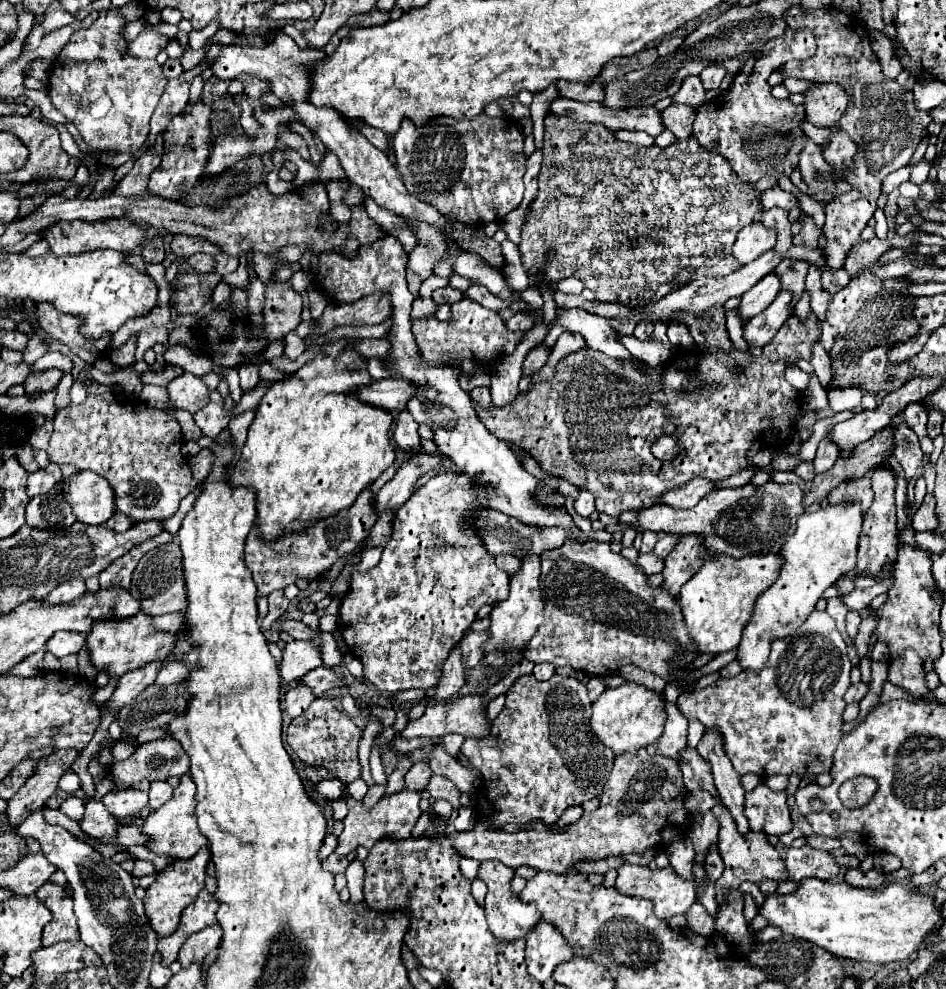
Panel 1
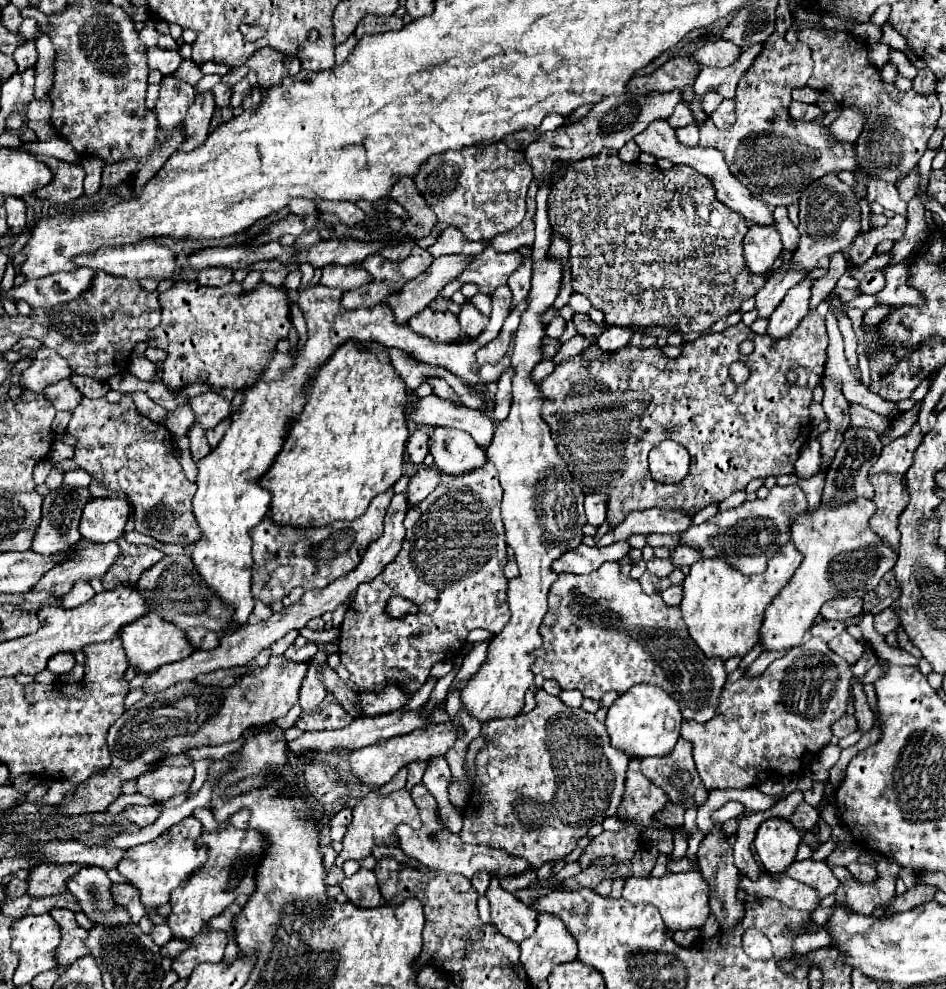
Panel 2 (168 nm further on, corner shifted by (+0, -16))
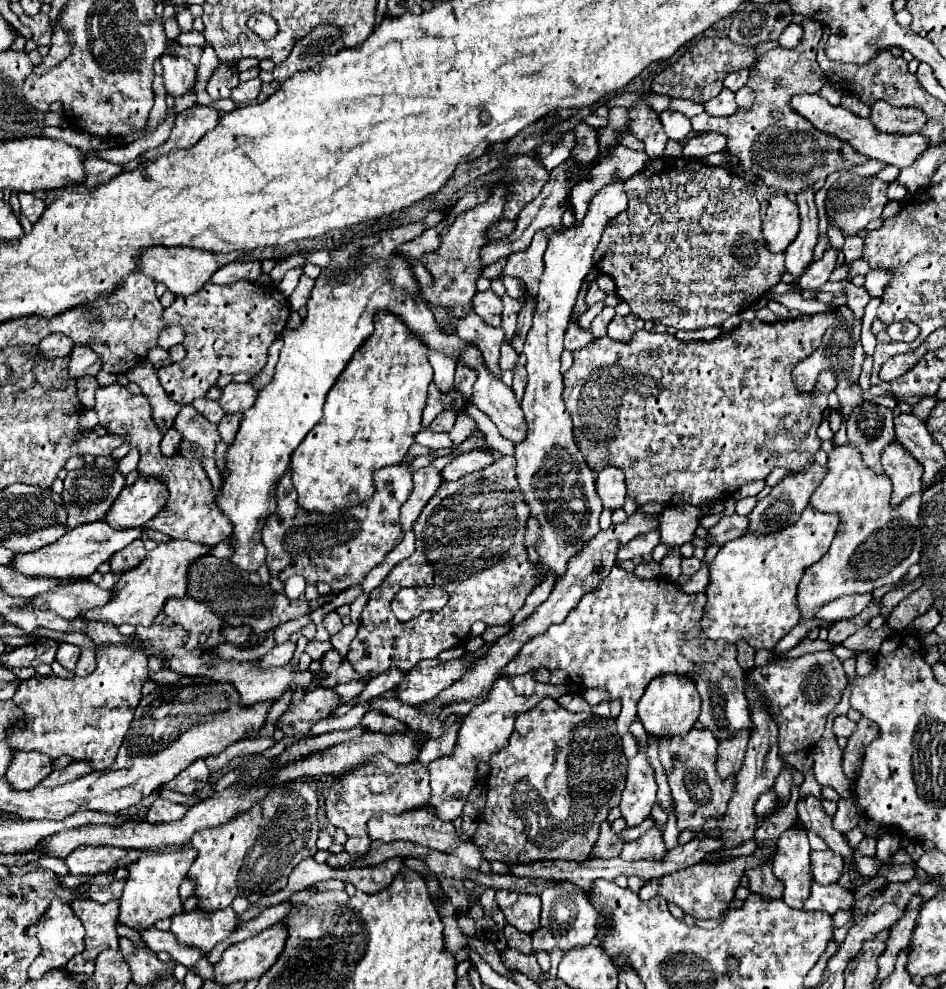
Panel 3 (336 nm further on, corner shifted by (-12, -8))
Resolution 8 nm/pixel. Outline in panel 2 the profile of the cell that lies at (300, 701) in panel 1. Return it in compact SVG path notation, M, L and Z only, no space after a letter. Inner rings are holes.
M317 652L317 656L313 656L313 660L309 662L309 670L305 674L305 680L303 680L301 692L299 692L299 704L301 704L303 712L317 710L319 704L323 702L323 698L327 696L327 690L319 678L319 672L317 672L317 668L325 662L327 662L325 652Z

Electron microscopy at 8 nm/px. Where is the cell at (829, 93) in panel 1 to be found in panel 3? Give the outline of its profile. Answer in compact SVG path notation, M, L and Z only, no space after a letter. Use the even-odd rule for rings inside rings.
M877 100L871 106L871 116L877 132L891 134L913 134L925 124L925 114L917 108L897 108L887 104L885 100Z

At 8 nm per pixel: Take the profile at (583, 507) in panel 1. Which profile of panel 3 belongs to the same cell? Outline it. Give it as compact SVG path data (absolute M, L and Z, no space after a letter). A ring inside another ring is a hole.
M605 468L597 476L597 494L603 500L603 508L607 510L617 510L623 508L627 488L625 488L625 478L619 468Z

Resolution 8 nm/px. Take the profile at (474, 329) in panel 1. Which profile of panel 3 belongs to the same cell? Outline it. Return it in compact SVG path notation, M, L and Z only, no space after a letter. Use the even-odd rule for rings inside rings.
M491 290L473 296L473 312L477 312L489 326L501 326L501 298Z

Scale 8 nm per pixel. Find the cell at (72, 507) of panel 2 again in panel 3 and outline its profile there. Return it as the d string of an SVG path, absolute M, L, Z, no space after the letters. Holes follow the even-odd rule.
M97 456L93 464L87 464L85 468L71 470L65 478L65 490L63 490L63 504L67 508L67 524L65 530L73 530L81 524L89 524L93 520L101 520L113 500L119 496L119 492L125 486L125 476L121 476L117 470L117 462L111 456Z

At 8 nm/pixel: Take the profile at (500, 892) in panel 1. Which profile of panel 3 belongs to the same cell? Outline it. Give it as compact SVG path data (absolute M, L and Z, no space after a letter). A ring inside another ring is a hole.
M497 890L495 900L503 910L507 922L513 924L519 932L531 934L539 928L539 916L541 916L539 896L511 892L511 890Z

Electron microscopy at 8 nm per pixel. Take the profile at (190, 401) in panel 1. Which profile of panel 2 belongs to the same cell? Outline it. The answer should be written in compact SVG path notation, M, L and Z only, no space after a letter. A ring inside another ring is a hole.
M213 390L207 394L199 394L189 400L197 422L203 428L215 428L221 420L229 418L231 414L231 402L225 400L223 396L215 394Z

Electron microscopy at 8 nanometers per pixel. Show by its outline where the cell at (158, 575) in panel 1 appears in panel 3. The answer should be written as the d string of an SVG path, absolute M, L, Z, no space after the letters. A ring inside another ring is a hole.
M211 554L199 556L187 572L187 596L197 602L209 606L217 616L221 616L229 626L251 626L253 632L265 632L277 628L279 624L293 620L297 616L309 614L311 610L323 606L327 600L317 598L313 602L307 600L289 600L283 592L273 592L269 586L263 586L257 574L241 572L241 568L233 568L227 558L215 558Z

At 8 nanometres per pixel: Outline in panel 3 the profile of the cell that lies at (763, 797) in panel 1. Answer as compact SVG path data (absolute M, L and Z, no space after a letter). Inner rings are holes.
M799 826L787 828L775 848L773 856L773 872L785 884L783 900L791 908L801 908L805 896L809 896L809 840L807 832Z

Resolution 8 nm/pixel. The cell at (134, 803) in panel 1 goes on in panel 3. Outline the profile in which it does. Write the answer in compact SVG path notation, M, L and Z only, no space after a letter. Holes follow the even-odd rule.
M157 798L151 804L151 808L147 810L145 820L149 820L149 822L173 822L173 820L179 820L185 812L187 812L185 806L173 804L173 802L165 802L165 800Z

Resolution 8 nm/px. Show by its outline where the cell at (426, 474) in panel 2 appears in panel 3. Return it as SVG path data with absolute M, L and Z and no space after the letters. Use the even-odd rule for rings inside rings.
M471 450L471 452L465 452L465 454L459 454L455 456L443 470L441 470L441 478L443 482L451 482L451 480L459 480L461 476L465 474L471 474L471 472L477 472L485 466L489 466L495 458L485 452L485 450Z

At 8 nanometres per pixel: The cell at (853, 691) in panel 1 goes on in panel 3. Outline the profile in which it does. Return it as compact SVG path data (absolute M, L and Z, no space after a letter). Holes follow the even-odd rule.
M837 716L837 718L833 720L833 734L835 734L837 738L839 738L839 736L849 738L849 736L855 732L855 728L857 728L857 722L849 720L849 716Z

